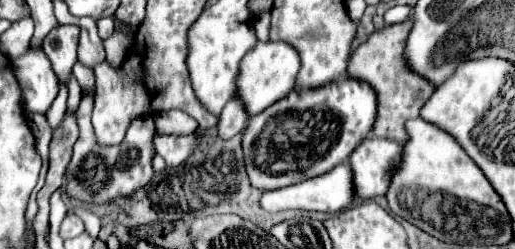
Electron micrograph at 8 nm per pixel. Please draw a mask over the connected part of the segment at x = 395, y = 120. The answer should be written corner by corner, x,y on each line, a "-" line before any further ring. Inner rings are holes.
409,16
403,24
385,26
369,36
367,42
363,42
349,60
349,76
353,78
365,78
371,86
377,90
379,100
379,112
377,112
377,126
373,126
373,134
379,138
389,138
395,142
405,144
409,140
409,134
405,130
405,122
411,118
419,118
419,112
423,104
431,98
431,94
437,90
429,80
415,74
407,60
405,60
405,44
409,38
409,30
413,28
415,18

